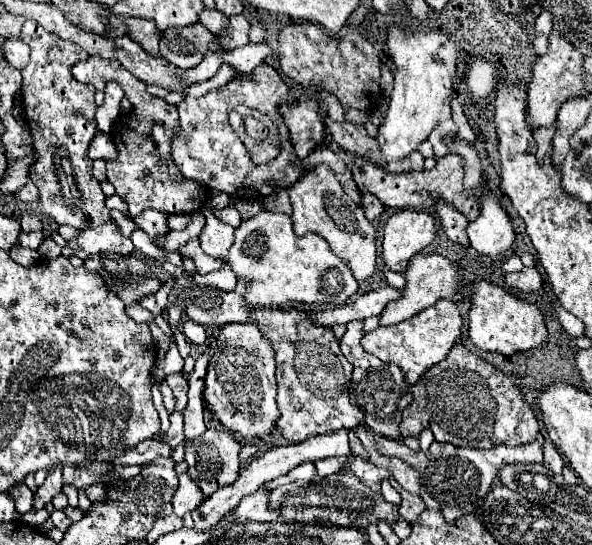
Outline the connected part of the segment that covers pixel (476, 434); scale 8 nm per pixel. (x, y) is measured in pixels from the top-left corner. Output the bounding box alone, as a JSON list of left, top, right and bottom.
[399,344,539,448]

